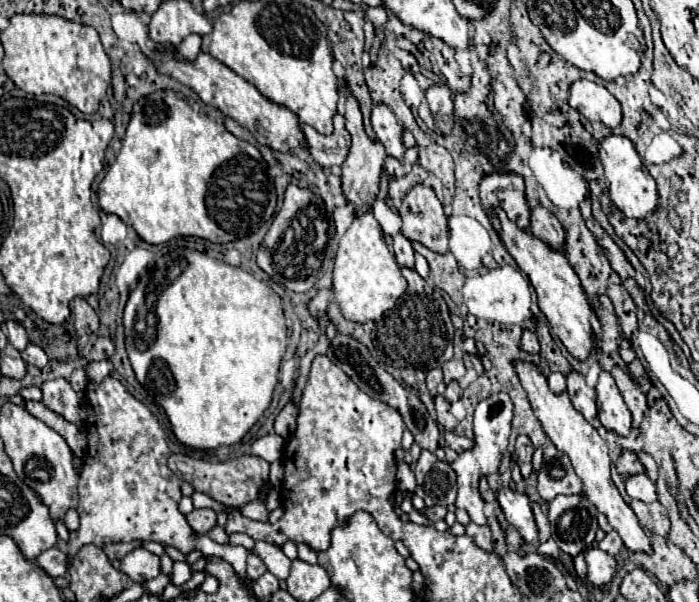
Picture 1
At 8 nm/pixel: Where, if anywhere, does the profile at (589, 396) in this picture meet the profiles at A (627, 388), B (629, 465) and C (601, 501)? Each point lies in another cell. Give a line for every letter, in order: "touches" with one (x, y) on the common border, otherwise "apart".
A: apart
B: apart
C: touches (576, 408)

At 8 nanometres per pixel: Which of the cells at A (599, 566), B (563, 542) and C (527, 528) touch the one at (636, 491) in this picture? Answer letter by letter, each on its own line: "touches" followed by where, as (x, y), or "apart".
A: apart
B: apart
C: apart

